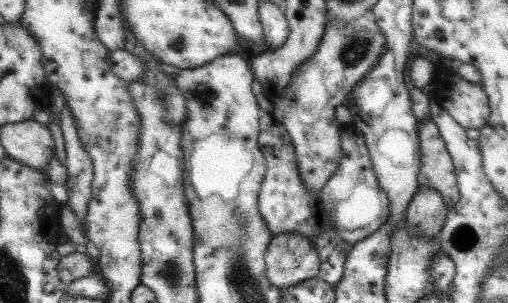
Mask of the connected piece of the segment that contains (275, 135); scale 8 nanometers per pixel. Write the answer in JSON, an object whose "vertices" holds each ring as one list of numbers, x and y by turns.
{"vertices":[[259,107,259,110,258,127,260,134,257,143,267,164,267,171,258,197,260,216,262,216,273,235,298,232,308,236,311,243,317,248,321,260,317,277,323,280,324,283,335,287,336,284,340,284,347,254,352,248,352,244,343,240,339,235,339,231,333,228,329,216,324,213,325,210,320,203,321,195,319,191,313,192,313,190,308,190,305,187,303,180,300,178,294,145,284,125,278,122,272,113,266,112,261,107]]}

